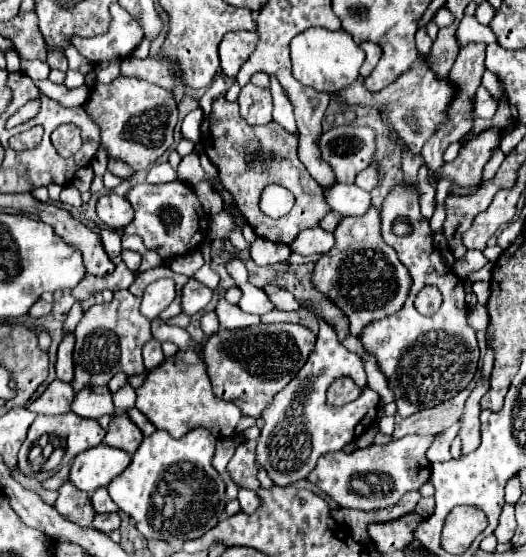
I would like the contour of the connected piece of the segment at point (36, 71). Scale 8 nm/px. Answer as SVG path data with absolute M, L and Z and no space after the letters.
M22 61L22 73L26 73L32 81L44 81L50 75L50 67L44 61Z

